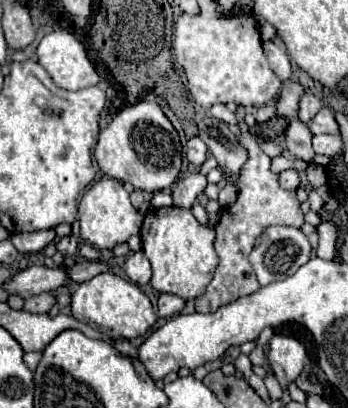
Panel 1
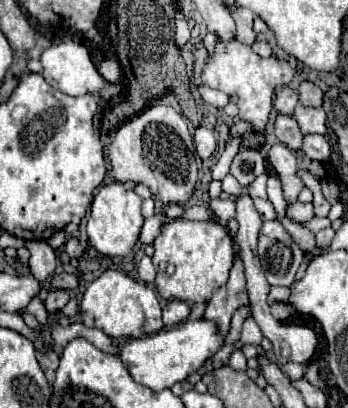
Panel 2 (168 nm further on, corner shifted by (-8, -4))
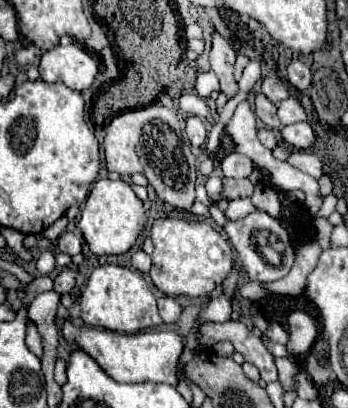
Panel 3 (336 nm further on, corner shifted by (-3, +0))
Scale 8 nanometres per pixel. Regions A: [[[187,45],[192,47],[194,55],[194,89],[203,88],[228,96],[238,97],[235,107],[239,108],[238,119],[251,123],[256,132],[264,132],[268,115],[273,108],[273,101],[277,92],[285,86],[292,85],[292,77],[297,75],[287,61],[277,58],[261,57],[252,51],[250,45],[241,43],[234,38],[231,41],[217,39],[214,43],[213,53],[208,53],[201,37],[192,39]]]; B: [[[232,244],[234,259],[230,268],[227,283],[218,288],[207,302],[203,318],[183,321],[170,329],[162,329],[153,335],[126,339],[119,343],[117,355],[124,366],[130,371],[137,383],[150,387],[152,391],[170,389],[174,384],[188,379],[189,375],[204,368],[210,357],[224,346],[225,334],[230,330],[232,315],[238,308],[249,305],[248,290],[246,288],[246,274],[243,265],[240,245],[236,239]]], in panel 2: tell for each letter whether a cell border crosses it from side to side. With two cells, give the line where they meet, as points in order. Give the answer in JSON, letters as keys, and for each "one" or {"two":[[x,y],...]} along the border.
{"A":"one","B":{"two":[[203,318],[213,320],[224,334]]}}

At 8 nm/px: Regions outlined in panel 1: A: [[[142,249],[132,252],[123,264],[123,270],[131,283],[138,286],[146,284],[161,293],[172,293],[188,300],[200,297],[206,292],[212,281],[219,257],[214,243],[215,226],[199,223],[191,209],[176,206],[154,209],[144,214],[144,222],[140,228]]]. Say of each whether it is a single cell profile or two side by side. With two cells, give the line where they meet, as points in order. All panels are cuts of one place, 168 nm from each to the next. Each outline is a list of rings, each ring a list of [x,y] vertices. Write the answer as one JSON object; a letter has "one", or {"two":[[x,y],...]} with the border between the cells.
{"A":{"two":[[141,249],[150,263],[150,282]]}}

